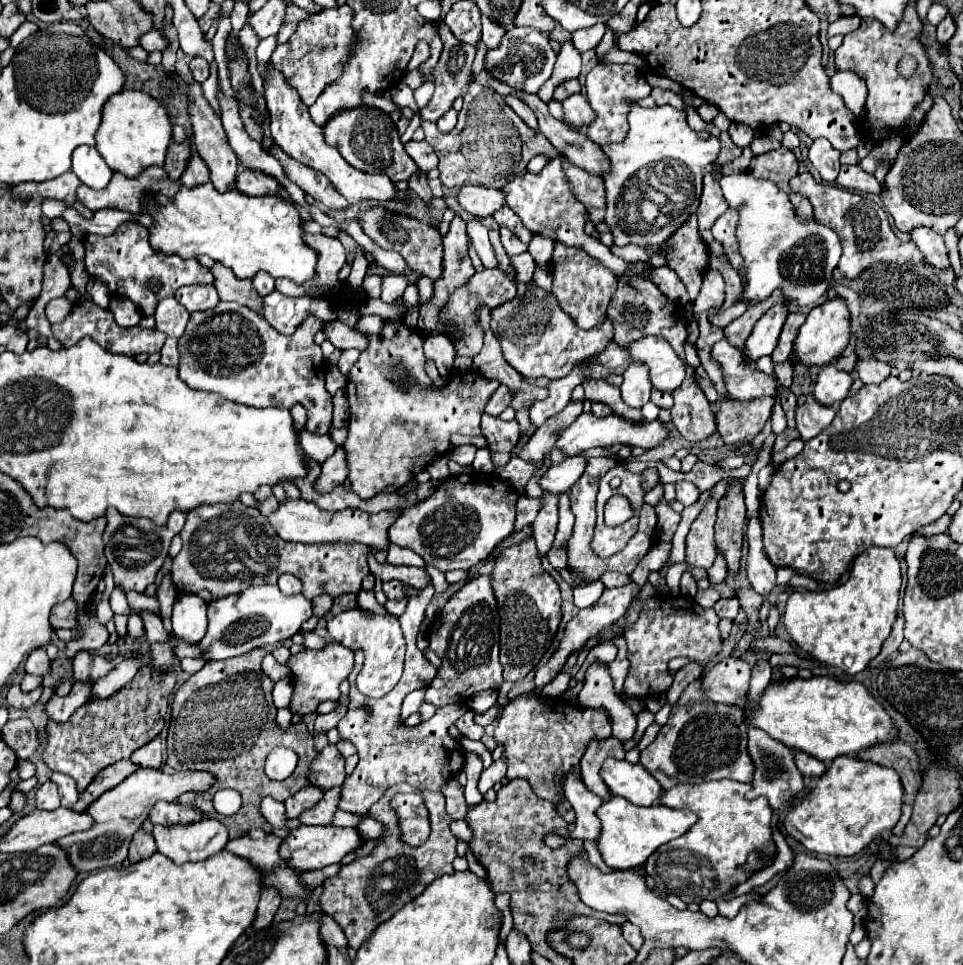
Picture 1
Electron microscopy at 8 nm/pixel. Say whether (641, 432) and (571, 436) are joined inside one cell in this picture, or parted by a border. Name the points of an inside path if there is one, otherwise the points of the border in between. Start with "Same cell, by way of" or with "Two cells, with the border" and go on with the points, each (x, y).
Same cell, by way of (585, 430)

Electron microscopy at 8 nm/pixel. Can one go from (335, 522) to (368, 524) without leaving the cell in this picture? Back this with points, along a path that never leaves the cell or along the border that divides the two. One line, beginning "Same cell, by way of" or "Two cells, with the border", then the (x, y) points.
Same cell, by way of (352, 524)

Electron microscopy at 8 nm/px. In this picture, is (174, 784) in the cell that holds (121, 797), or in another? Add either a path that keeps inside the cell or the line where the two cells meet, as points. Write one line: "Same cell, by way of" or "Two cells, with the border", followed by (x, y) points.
Same cell, by way of (147, 787)

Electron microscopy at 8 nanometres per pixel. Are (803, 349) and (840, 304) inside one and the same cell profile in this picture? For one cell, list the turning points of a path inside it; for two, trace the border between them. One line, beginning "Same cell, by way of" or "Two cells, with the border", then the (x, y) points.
Same cell, by way of (832, 324)

